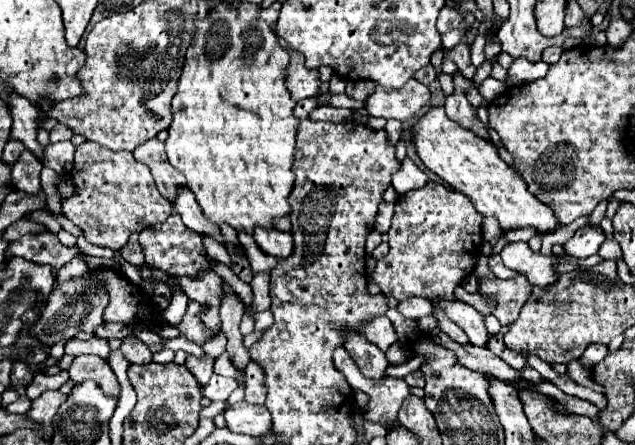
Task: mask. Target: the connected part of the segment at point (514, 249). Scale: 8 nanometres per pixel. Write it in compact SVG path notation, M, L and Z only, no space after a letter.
M526 242L506 244L500 256L504 266L528 276L528 280L536 286L546 286L556 280L556 272L552 270L552 266L556 264L554 256L542 256L538 252L532 252Z

